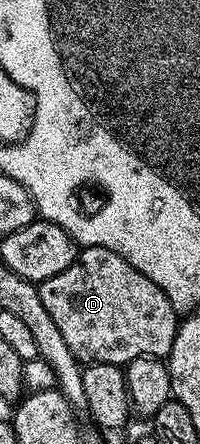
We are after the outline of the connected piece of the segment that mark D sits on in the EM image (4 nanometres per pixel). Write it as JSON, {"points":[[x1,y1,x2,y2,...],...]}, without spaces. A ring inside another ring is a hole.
{"points":[[94,245,82,248,67,271,59,271,59,275,40,282,39,292,43,307,47,307,47,315,51,315,67,347,71,347,71,355,75,355,82,366,107,363,124,367,140,357,168,358,177,334,179,314,167,295,163,295,147,275,131,267,131,263,115,251]]}

